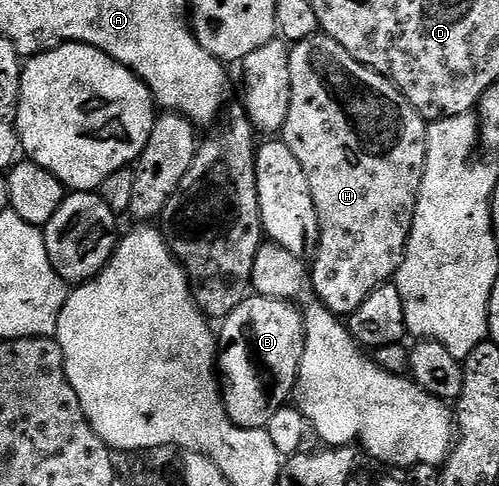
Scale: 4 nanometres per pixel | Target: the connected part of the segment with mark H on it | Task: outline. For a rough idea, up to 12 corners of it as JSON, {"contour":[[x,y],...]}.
{"contour":[[324,34],[289,50],[313,294],[396,277],[427,122]]}

